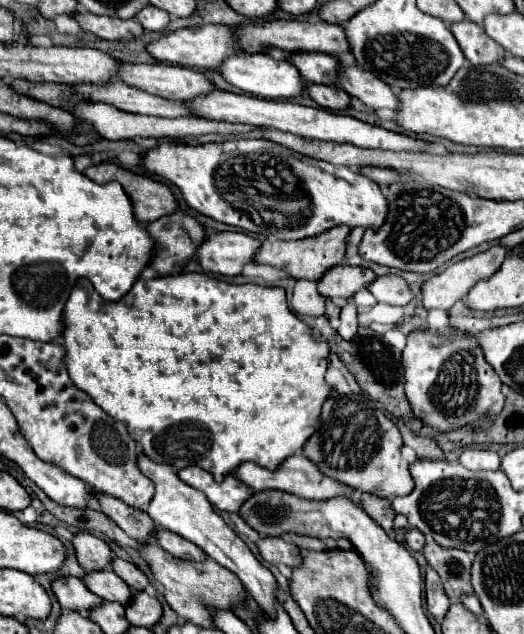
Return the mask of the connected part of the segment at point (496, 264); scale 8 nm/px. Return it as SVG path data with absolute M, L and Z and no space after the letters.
M494 246L494 248L490 248L490 250L482 252L482 254L476 254L476 256L472 256L472 258L464 258L464 260L460 260L460 262L448 266L442 274L436 274L434 278L430 278L430 280L426 280L426 282L422 284L422 306L424 306L426 310L430 310L430 308L450 310L450 308L452 308L458 300L462 300L462 298L470 292L470 288L474 288L480 280L488 280L490 276L494 276L494 274L498 272L498 268L502 266L506 254L508 254L506 248Z

